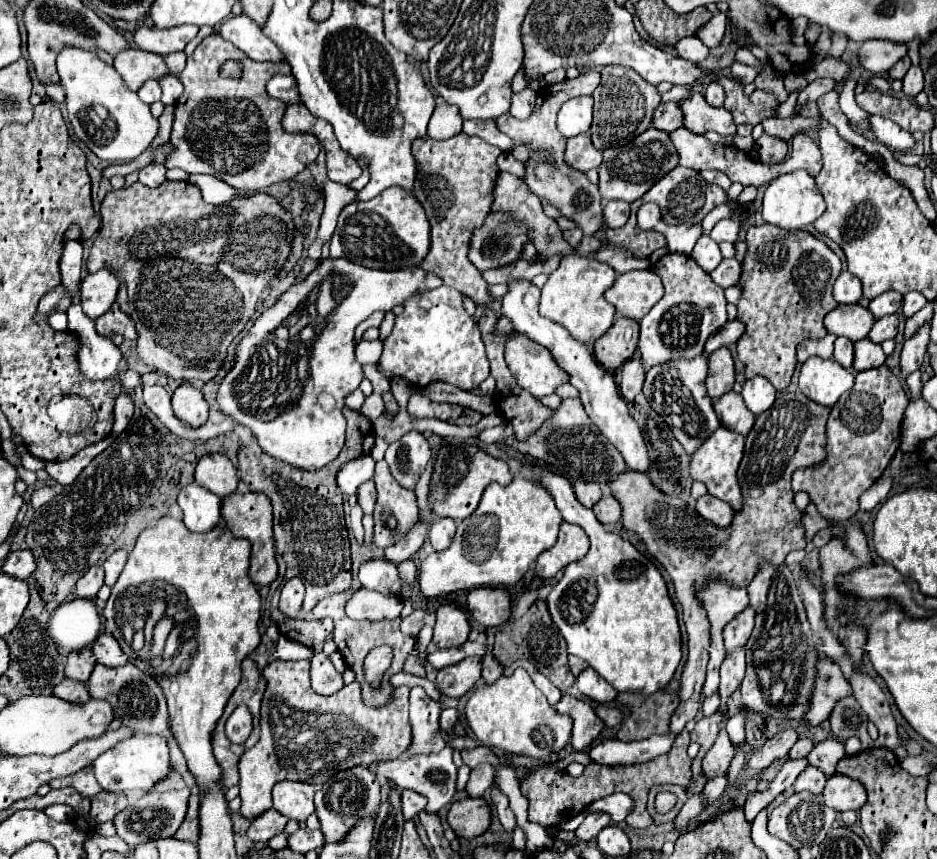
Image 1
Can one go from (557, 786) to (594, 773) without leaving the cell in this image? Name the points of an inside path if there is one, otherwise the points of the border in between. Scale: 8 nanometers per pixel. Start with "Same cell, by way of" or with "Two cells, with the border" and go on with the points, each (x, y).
Same cell, by way of (580, 790)

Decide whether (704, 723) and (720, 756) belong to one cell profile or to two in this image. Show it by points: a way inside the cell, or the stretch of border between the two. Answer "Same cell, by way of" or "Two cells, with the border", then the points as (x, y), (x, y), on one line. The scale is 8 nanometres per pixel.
Two cells, with the border (703, 771), (703, 756), (713, 746), (719, 735), (719, 722), (722, 720), (722, 716), (717, 712)

